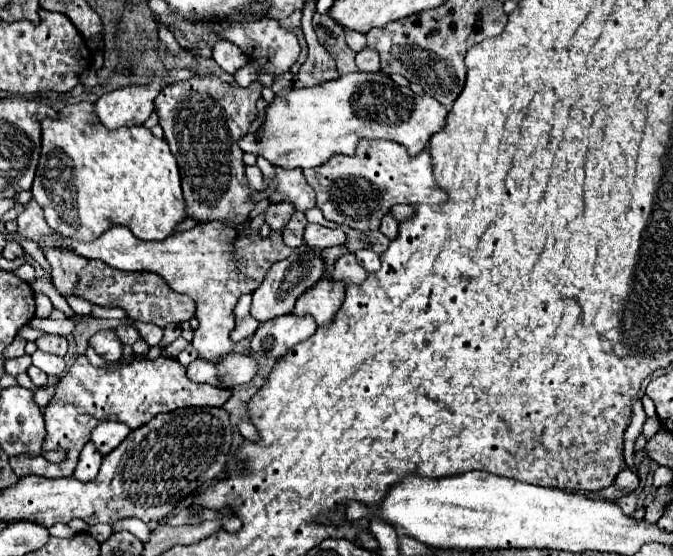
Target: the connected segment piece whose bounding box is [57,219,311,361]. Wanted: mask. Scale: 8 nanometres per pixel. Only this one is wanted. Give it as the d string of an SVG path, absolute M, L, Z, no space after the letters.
M251 219L237 227L225 227L223 223L199 223L189 231L175 233L165 241L143 241L137 239L127 227L111 227L97 241L79 243L57 235L71 251L85 259L101 259L103 263L123 271L149 271L165 279L165 283L177 291L189 295L195 305L199 327L195 329L191 345L199 351L199 357L217 361L223 355L233 353L229 333L235 327L233 309L241 295L253 293L265 279L269 267L289 253L309 253L307 245L291 249L283 243L281 231L271 231L269 237L261 237L251 229Z

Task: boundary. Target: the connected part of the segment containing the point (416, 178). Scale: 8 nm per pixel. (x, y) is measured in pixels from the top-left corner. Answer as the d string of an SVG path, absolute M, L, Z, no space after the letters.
M393 141L363 143L357 155L333 155L325 165L303 169L303 175L315 189L317 207L323 211L325 219L359 231L379 229L381 219L397 203L441 205L447 199L445 191L437 187L433 177L429 151L423 149L417 157L411 157L405 147Z

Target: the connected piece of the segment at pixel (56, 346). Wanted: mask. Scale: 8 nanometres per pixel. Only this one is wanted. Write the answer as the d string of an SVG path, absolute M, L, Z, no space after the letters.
M41 335L37 341L37 347L41 351L47 351L47 353L55 353L59 357L65 357L67 353L67 339L63 335Z

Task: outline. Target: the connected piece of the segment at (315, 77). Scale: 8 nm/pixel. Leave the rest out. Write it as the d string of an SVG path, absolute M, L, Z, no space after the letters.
M309 3L307 9L303 9L303 33L309 47L309 55L307 55L307 61L301 65L299 73L293 77L293 87L315 87L319 83L339 77L334 59L319 45L315 37L315 31L311 25L313 13L315 11L311 9L311 3Z

